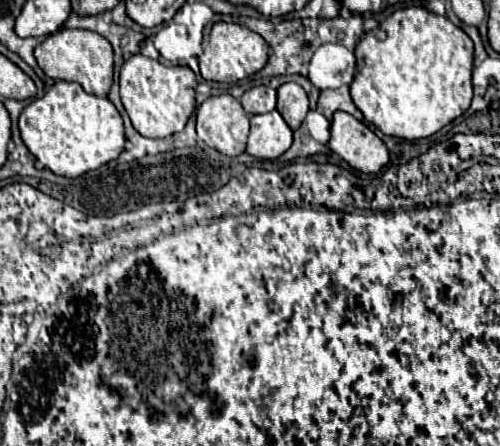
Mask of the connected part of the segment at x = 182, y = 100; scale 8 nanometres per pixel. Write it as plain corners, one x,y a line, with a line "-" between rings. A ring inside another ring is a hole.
143,54
125,60
119,76
121,100
133,128
145,138
167,138
181,132
195,110
195,74
189,66
163,66

